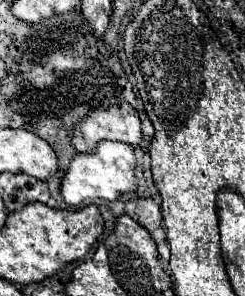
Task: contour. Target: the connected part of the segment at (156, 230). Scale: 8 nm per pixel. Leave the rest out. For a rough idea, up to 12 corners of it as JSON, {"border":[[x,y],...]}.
{"border":[[132,197],[126,213],[148,229],[158,245],[162,267],[170,247],[164,237],[160,207],[152,199]]}

